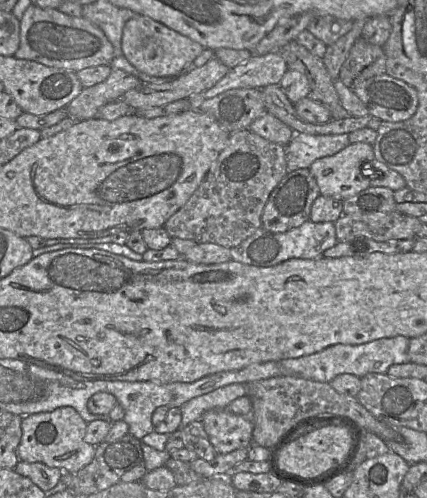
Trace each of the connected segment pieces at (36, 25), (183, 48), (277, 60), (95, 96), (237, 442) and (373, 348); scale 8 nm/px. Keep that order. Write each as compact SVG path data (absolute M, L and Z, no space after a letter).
M30 4L19 20L19 45L14 53L18 59L32 60L48 67L77 72L83 68L105 65L114 59L114 49L104 32L82 16L70 16L57 8L41 8Z
M139 15L129 19L121 38L123 56L144 76L170 77L180 73L205 49L198 42L168 28L164 24Z
M277 51L264 55L253 55L244 63L230 69L212 88L187 98L189 99L189 107L199 109L204 100L231 89L262 89L272 84L279 85L287 70L286 61Z
M113 68L104 81L82 88L65 107L66 116L74 122L94 118L102 106L120 100L125 92L141 82L137 76Z
M226 408L211 409L203 413L201 421L218 454L253 444L253 422L250 417L231 413Z
M401 335L356 345L334 344L314 354L281 360L278 366L280 375L327 383L340 374L353 374L359 378L369 373L387 374L391 365L409 362L408 344L409 338Z

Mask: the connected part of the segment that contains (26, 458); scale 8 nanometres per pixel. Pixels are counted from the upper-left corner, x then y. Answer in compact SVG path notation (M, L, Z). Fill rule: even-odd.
M70 406L23 416L22 436L18 447L19 460L27 463L40 462L48 467L60 468L63 472L77 473L92 461L96 452L96 446L84 440L87 425Z

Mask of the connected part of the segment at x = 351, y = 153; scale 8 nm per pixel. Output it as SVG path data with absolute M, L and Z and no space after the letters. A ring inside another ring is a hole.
M350 143L332 156L315 160L309 167L320 194L345 200L371 186L371 181L362 173L362 165L375 159L373 145Z

